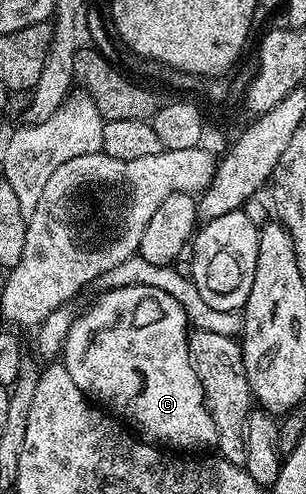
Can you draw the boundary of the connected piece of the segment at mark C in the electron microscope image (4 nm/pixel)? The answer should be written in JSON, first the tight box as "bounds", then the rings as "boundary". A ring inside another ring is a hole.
{"bounds":[62,284,216,448],"boundary":[[[140,284],[105,291],[100,297],[101,300],[85,316],[77,315],[73,319],[64,334],[62,363],[70,378],[74,378],[74,386],[78,386],[89,398],[108,400],[107,407],[113,413],[121,412],[116,414],[123,417],[129,425],[137,424],[145,432],[141,433],[157,445],[173,444],[176,448],[215,445],[216,427],[204,402],[204,391],[198,382],[198,374],[194,374],[194,366],[190,362],[190,323],[183,307],[169,293],[155,289],[154,286]],[[115,336],[128,340],[125,352],[116,344],[104,344]]]}

